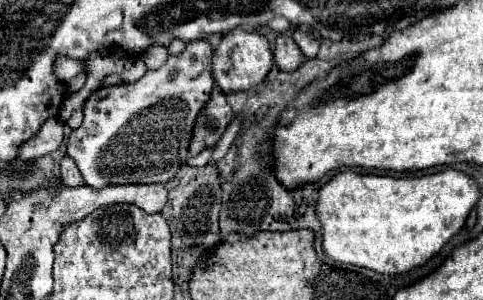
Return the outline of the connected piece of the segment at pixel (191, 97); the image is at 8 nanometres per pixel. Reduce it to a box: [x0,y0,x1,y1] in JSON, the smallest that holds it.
[66,41,214,189]

